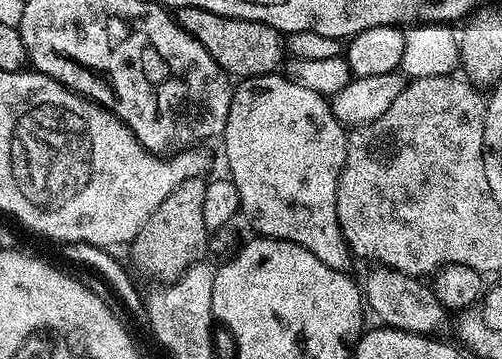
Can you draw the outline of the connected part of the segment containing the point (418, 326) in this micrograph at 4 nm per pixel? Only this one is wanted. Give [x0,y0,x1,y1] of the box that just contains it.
[364,265,448,336]

